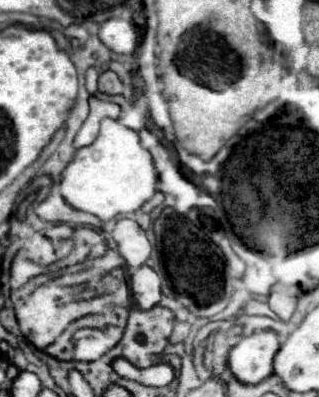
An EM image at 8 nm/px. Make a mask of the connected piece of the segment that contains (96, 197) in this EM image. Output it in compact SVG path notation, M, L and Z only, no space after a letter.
M104 118L96 140L80 150L72 162L62 170L60 194L64 200L82 212L94 214L100 220L112 220L118 214L136 212L156 192L156 172L148 150L142 148L134 130L122 126L118 120Z

